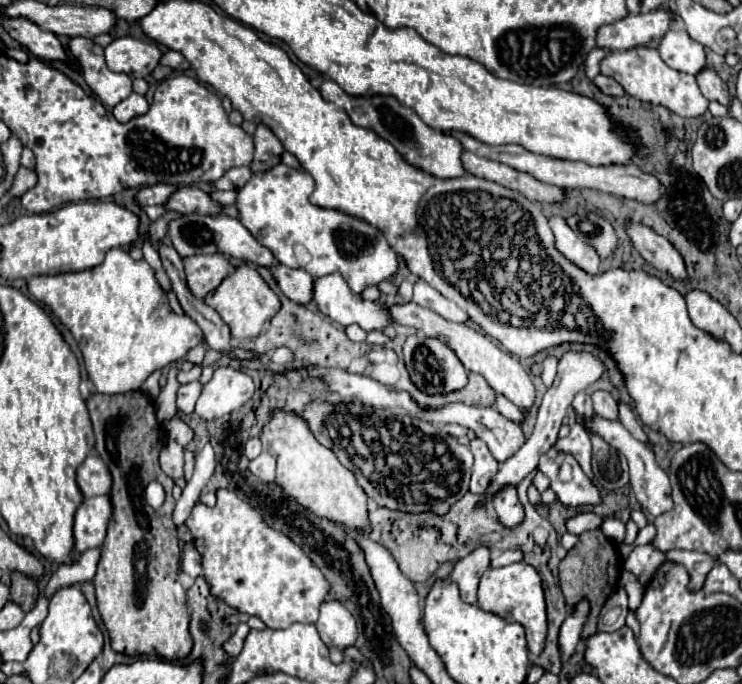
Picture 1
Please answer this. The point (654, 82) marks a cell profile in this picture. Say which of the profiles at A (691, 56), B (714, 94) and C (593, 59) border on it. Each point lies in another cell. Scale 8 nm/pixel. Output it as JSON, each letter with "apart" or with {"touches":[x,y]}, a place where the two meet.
{"A":{"touches":[671,66]},"B":{"touches":[701,90]},"C":{"touches":[602,60]}}

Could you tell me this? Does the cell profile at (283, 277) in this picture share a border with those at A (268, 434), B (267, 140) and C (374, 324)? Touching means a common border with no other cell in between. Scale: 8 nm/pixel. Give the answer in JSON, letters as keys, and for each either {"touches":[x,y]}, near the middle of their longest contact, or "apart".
{"A":"apart","B":"apart","C":{"touches":[312,291]}}

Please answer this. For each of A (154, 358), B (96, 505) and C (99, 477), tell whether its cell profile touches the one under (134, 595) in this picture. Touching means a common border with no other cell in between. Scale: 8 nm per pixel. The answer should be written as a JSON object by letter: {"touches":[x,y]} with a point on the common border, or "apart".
{"A":{"touches":[117,393]},"B":{"touches":[108,520]},"C":{"touches":[107,470]}}

